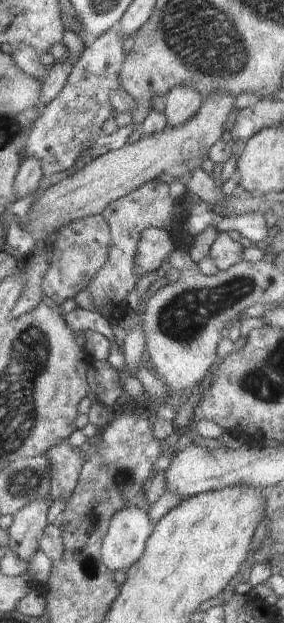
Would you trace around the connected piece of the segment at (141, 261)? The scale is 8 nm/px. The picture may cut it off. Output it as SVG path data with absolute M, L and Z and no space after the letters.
M148 227L142 231L136 250L136 270L140 279L146 273L155 272L175 250L171 235L164 229Z

